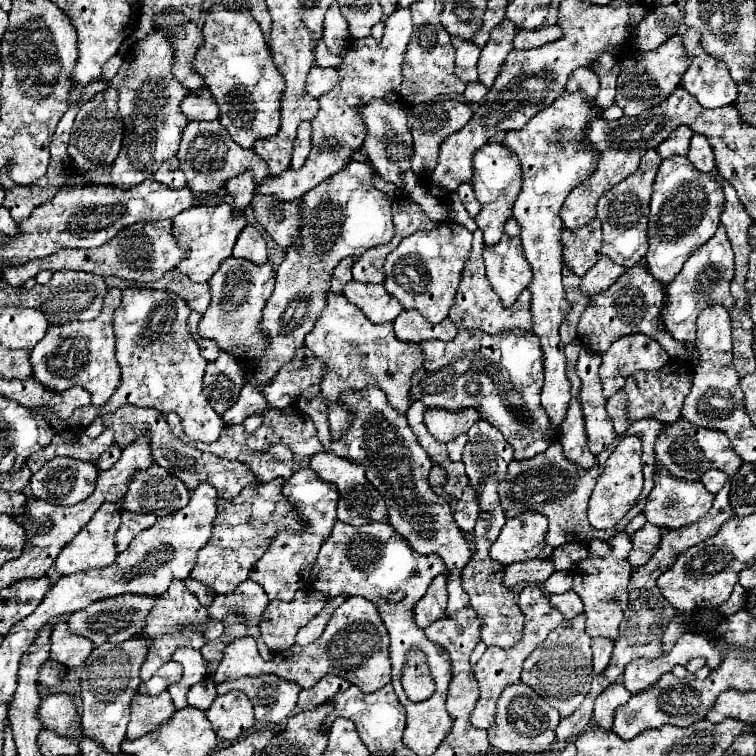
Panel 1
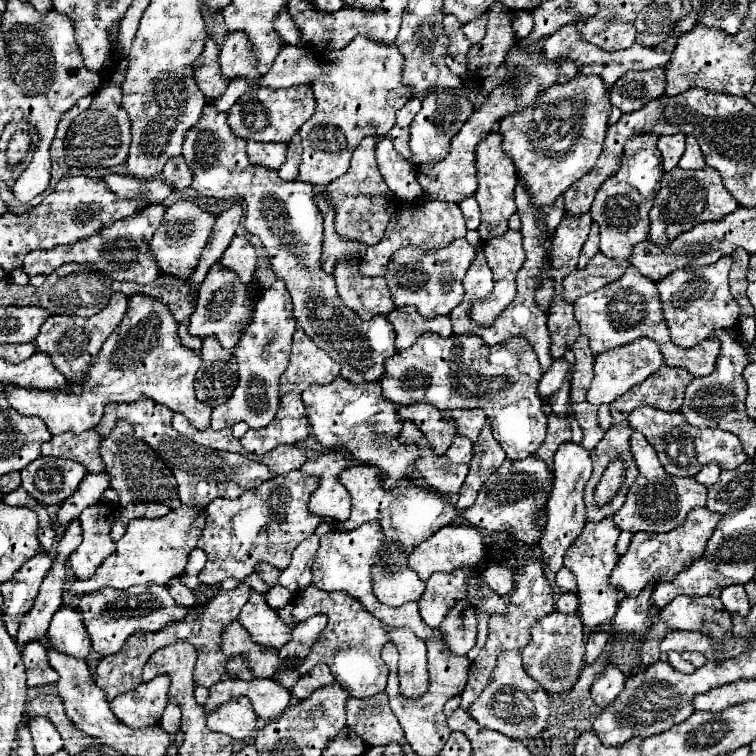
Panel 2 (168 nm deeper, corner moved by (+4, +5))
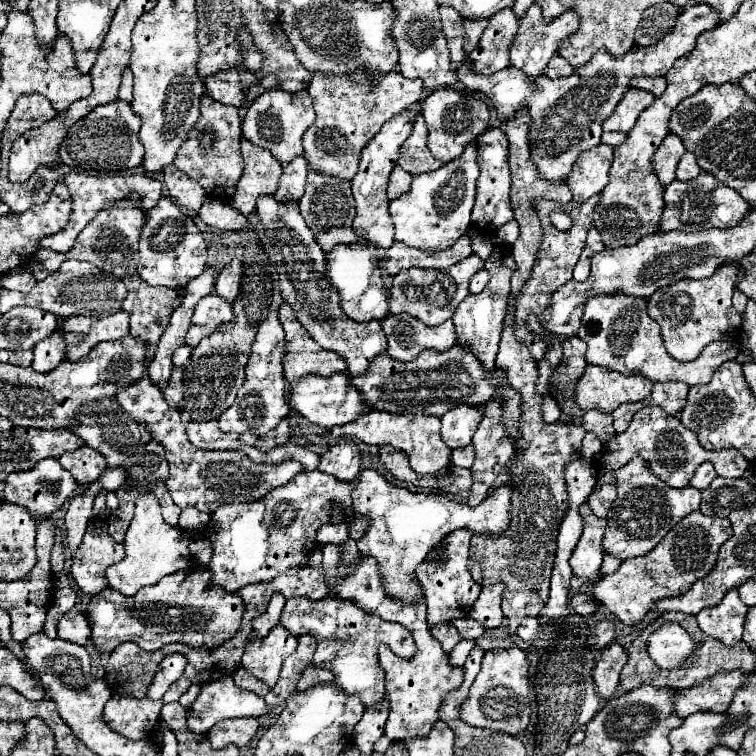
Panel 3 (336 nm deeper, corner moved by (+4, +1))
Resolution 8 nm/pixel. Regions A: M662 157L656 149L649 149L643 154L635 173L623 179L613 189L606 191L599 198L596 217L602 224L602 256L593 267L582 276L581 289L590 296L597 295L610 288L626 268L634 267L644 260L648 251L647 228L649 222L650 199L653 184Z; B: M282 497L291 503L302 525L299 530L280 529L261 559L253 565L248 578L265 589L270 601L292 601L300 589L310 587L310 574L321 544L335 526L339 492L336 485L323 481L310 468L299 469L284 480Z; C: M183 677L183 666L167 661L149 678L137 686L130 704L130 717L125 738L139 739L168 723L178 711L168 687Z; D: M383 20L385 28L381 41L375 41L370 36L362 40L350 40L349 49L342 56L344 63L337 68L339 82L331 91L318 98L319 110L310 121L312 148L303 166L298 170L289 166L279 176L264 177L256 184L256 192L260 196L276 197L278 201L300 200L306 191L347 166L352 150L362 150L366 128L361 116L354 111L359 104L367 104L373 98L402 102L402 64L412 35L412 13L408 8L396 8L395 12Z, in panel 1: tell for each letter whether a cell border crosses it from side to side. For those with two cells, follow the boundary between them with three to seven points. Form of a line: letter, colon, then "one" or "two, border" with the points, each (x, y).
A: two, border (602, 254), (606, 254), (617, 264), (626, 267)
B: one
C: two, border (167, 690), (165, 689), (158, 695), (136, 694)
D: one

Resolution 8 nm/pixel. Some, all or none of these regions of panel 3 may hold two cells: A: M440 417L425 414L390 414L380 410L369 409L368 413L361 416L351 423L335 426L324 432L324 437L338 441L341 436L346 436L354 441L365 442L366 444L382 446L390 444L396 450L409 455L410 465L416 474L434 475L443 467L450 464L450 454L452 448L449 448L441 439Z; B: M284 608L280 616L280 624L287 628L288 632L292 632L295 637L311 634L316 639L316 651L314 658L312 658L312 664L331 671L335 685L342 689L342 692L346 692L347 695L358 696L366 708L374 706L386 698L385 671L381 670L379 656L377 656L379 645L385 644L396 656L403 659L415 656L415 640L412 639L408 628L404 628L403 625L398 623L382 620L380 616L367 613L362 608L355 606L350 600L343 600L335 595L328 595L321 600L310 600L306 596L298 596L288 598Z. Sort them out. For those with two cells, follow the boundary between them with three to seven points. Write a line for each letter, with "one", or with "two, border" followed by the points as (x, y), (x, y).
A: one
B: one

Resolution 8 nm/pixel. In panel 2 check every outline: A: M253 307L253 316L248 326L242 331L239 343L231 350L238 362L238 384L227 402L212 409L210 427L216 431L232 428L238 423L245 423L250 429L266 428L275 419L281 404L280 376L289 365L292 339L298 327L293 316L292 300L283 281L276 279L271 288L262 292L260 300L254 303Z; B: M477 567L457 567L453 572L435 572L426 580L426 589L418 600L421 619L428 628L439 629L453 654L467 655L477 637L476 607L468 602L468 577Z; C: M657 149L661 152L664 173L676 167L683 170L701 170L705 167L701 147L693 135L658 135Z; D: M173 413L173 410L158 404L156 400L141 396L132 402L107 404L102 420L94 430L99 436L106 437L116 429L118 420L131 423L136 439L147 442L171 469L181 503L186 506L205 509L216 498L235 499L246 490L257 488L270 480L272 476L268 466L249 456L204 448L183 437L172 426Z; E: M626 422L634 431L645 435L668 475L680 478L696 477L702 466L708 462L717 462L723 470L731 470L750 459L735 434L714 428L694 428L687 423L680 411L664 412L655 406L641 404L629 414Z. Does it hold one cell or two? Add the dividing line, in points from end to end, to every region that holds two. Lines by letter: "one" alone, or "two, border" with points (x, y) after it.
A: one
B: two, border (467, 601), (459, 601), (443, 618), (438, 626), (439, 628)
C: two, border (686, 135), (685, 146), (677, 162), (678, 166)
D: one
E: one

